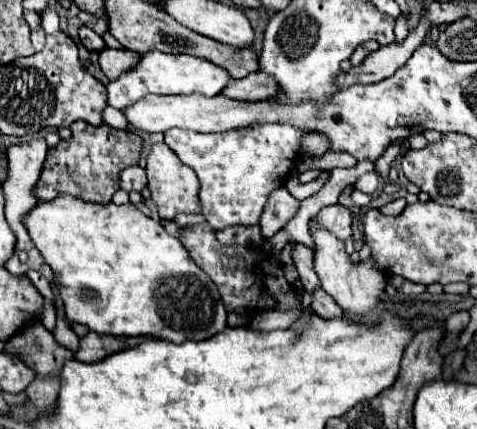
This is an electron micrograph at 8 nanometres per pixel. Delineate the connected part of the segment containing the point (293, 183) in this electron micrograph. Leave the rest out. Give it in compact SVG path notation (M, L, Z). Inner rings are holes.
M323 171L323 173L321 173L315 181L311 181L311 183L301 183L297 177L289 177L287 183L285 183L285 187L287 187L287 191L289 191L295 199L303 201L303 199L311 197L313 193L317 193L317 191L323 187L323 183L325 183L327 177L329 177L327 171Z

